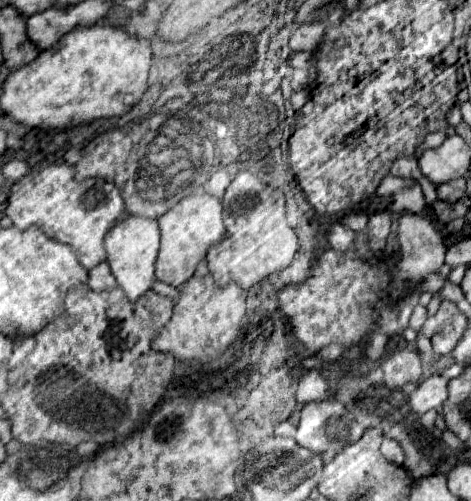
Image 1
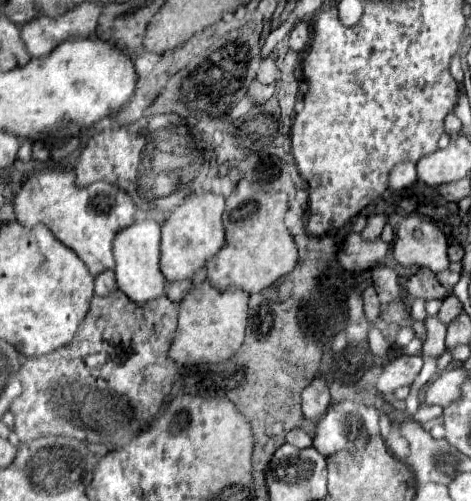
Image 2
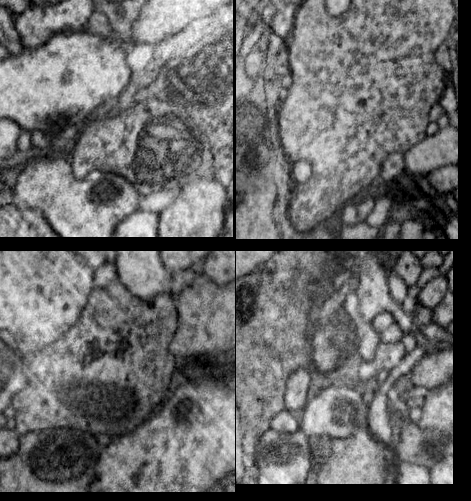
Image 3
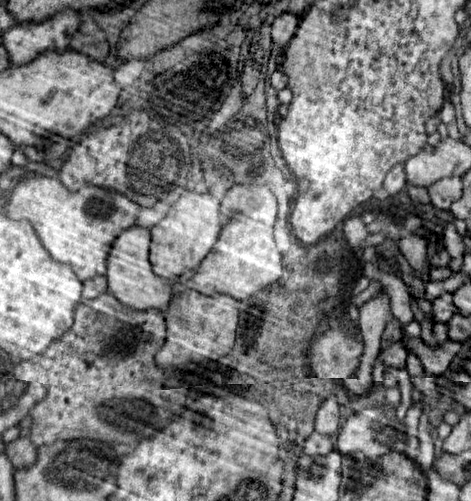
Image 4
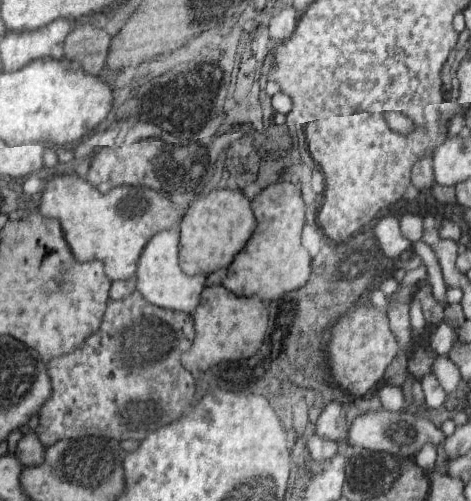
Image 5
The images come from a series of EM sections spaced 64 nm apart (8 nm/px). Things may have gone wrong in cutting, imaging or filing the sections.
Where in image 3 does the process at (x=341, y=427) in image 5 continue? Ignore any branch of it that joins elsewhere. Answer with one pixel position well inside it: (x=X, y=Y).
(x=297, y=386)

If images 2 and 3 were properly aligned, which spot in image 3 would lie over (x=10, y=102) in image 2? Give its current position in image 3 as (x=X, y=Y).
(x=7, y=88)

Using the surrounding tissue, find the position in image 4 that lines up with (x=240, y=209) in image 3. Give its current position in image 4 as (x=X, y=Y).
(x=240, y=220)

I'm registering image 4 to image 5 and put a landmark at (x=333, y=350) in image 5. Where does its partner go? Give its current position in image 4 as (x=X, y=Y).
(x=304, y=351)

